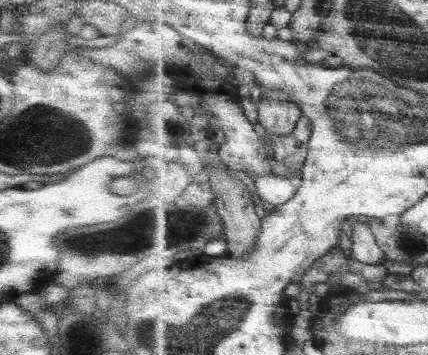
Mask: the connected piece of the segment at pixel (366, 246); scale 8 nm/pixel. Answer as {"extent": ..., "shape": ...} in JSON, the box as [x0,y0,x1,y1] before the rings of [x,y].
{"extent":[352,219,387,265],"shape":[[[367,219],[352,221],[352,233],[352,255],[356,258],[356,261],[378,265],[384,265],[387,262],[387,255],[380,247],[378,239],[374,237]]]}

